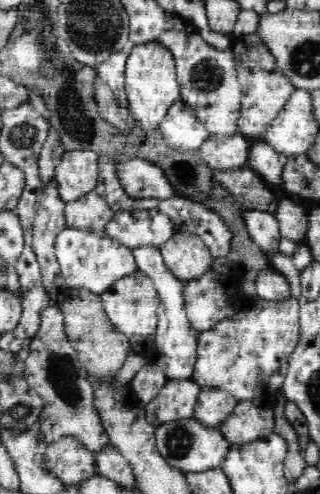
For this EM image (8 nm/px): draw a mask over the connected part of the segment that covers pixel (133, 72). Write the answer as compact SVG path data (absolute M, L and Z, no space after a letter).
M147 44L132 49L127 60L125 74L128 109L135 119L136 126L145 130L157 130L171 108L180 99L180 85L176 76L173 56L158 44Z

